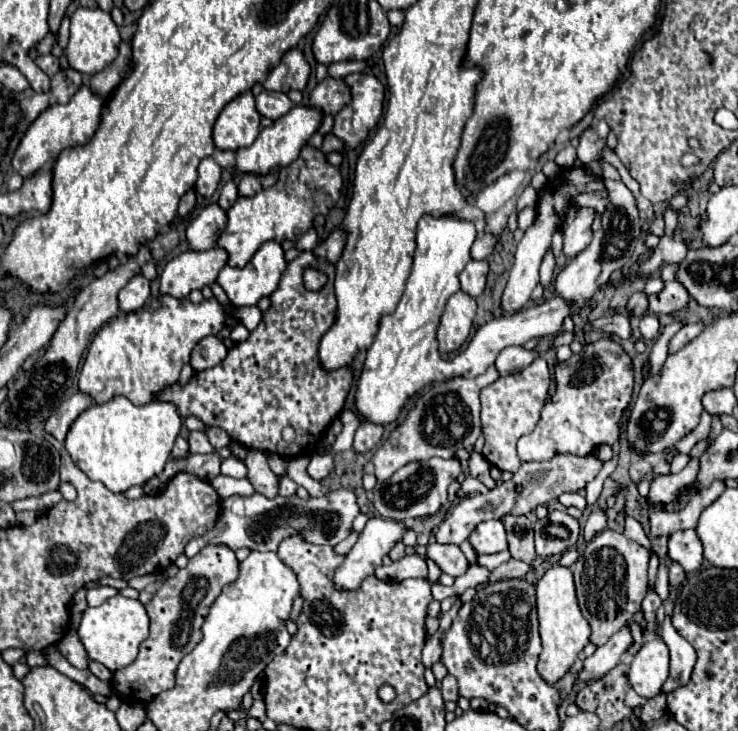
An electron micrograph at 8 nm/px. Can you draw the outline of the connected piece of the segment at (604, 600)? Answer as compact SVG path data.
M605 528L585 544L579 560L571 566L577 600L585 620L593 630L591 642L595 646L603 646L621 626L633 618L637 610L641 610L641 600L647 590L647 564L649 552L643 546L615 530Z

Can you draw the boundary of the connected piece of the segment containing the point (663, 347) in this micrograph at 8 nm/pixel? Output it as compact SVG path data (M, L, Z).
M671 322L669 326L665 326L665 330L661 332L661 336L657 338L653 350L651 350L651 356L649 356L649 376L657 374L663 364L665 364L665 358L667 358L667 342L671 340L671 336L681 328L683 324L681 322Z

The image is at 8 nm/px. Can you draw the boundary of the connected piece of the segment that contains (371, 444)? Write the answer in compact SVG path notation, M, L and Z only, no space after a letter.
M363 422L355 432L355 442L353 442L355 450L369 452L371 448L375 448L381 442L381 434L383 434L381 426L371 424L371 422Z

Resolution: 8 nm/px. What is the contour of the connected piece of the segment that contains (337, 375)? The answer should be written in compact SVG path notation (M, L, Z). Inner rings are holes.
M301 252L295 260L287 264L287 270L283 272L283 278L277 286L277 290L271 294L271 308L263 314L261 324L251 332L251 336L245 342L235 344L227 358L217 364L215 368L203 370L193 374L189 384L183 388L179 384L163 390L157 398L165 402L173 402L179 408L179 414L183 418L197 416L207 426L219 426L223 428L233 442L245 446L263 450L269 454L279 454L283 458L293 458L299 454L313 452L321 434L331 424L331 420L341 412L345 404L345 396L351 388L351 370L341 368L337 372L323 372L317 358L317 346L321 336L327 332L327 328L335 320L335 294L333 294L333 264L327 264L325 260L319 260L313 256L313 252ZM307 268L317 268L325 272L327 284L313 292L305 288L303 272ZM285 426L291 426L295 430L295 440L285 442L281 432Z

